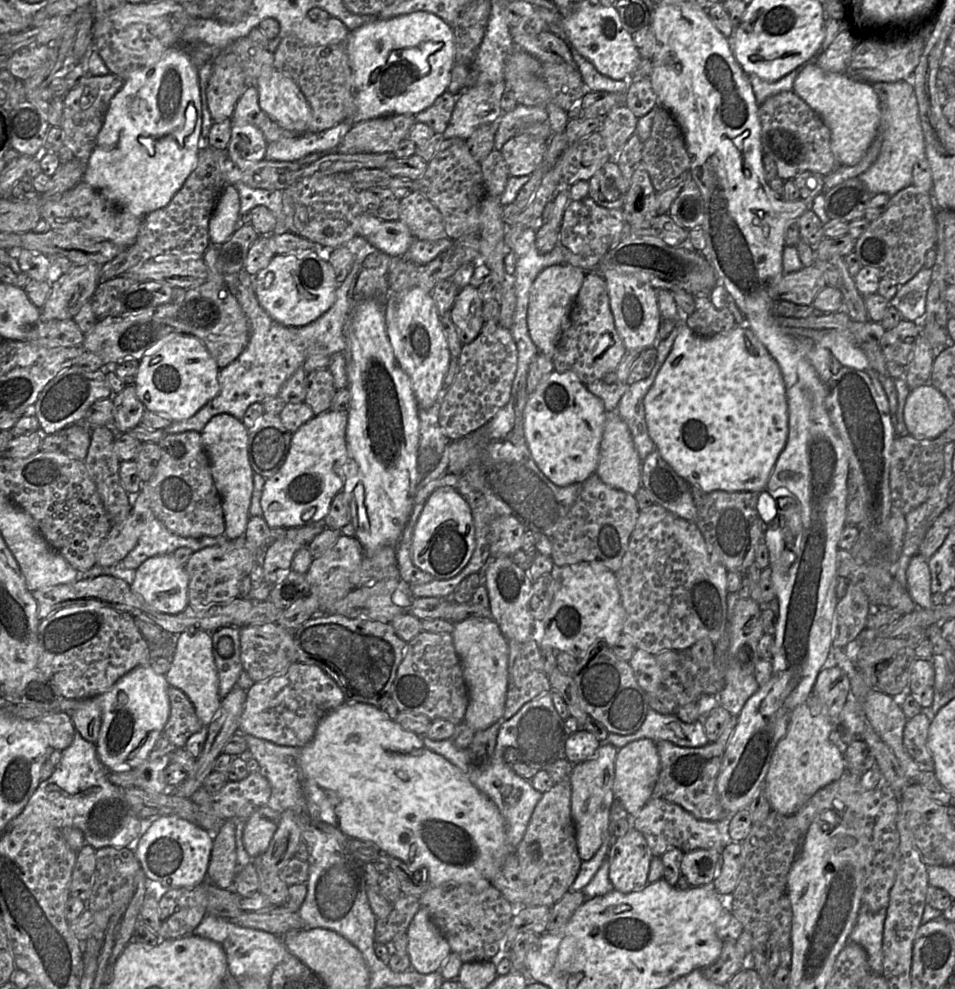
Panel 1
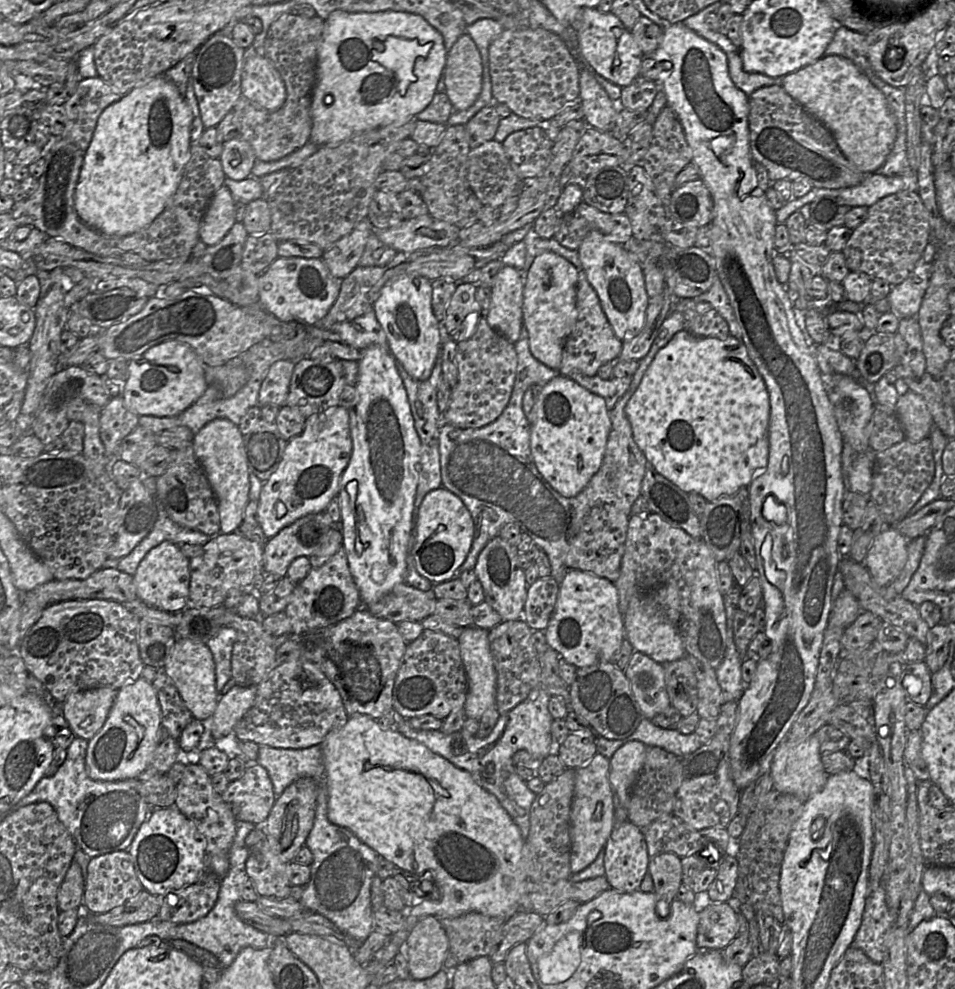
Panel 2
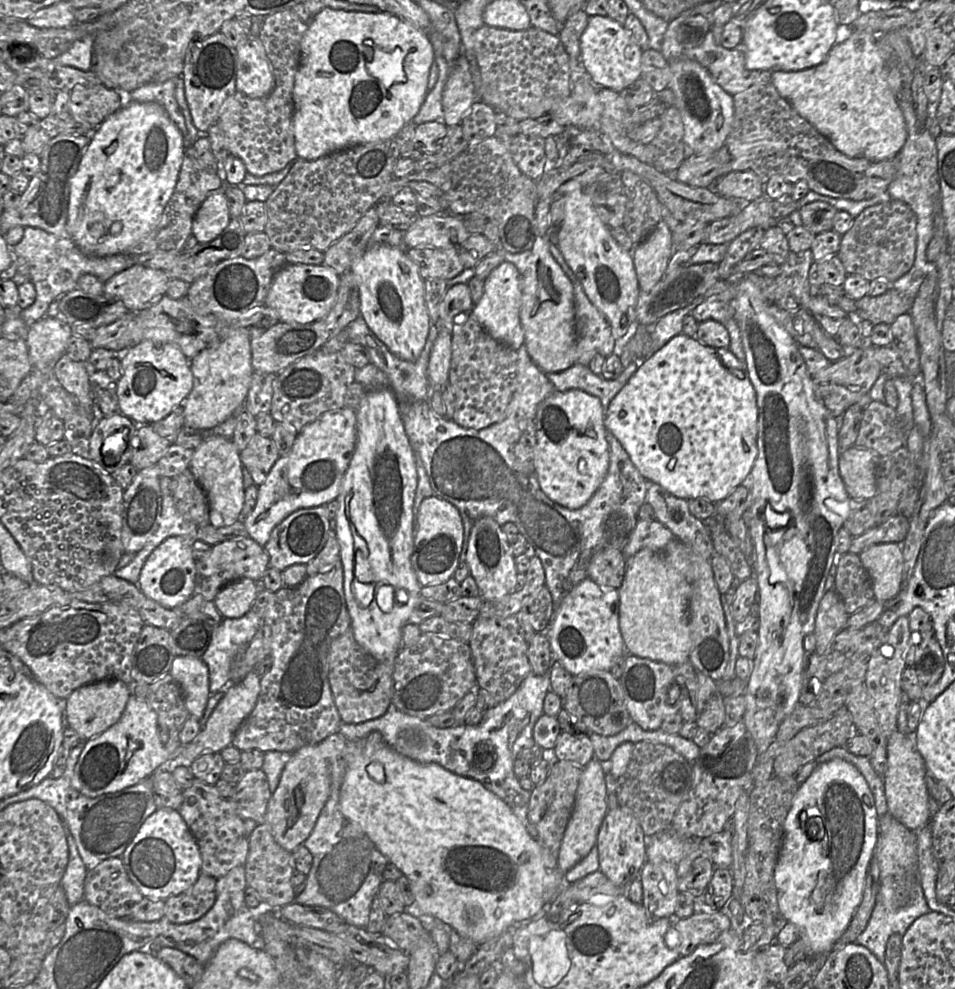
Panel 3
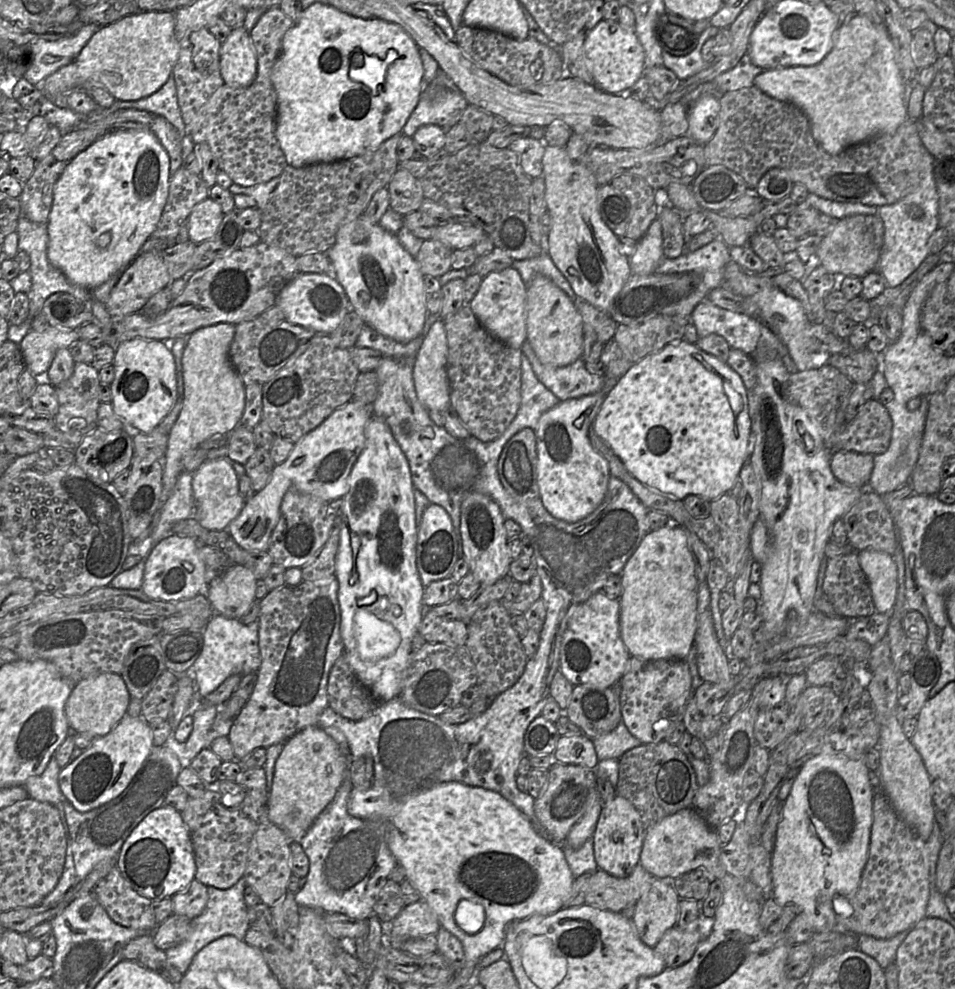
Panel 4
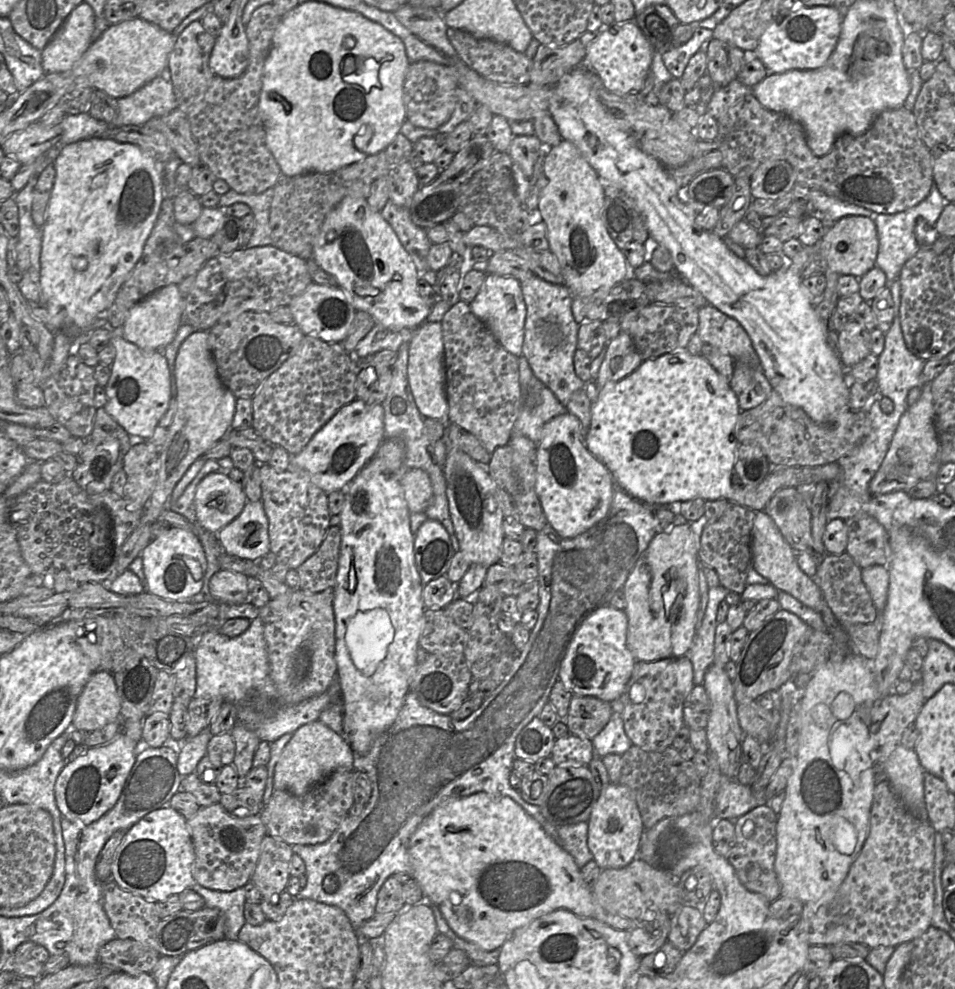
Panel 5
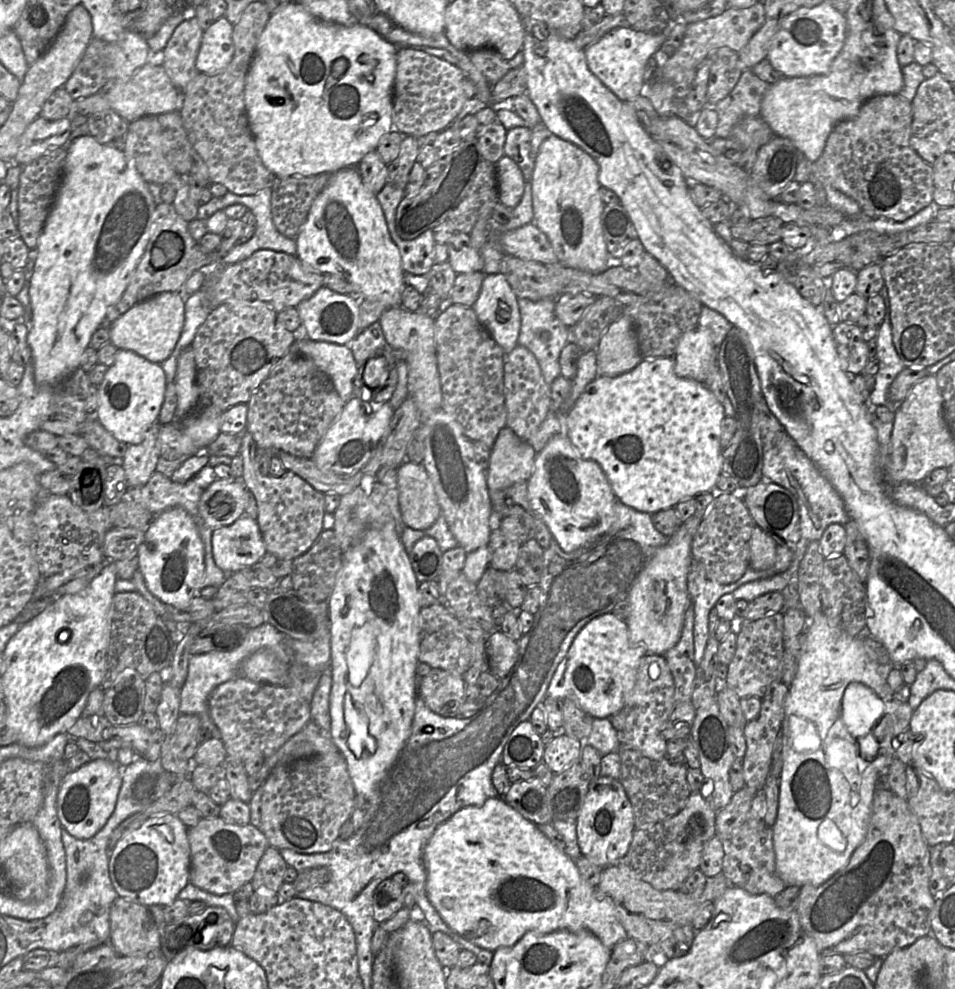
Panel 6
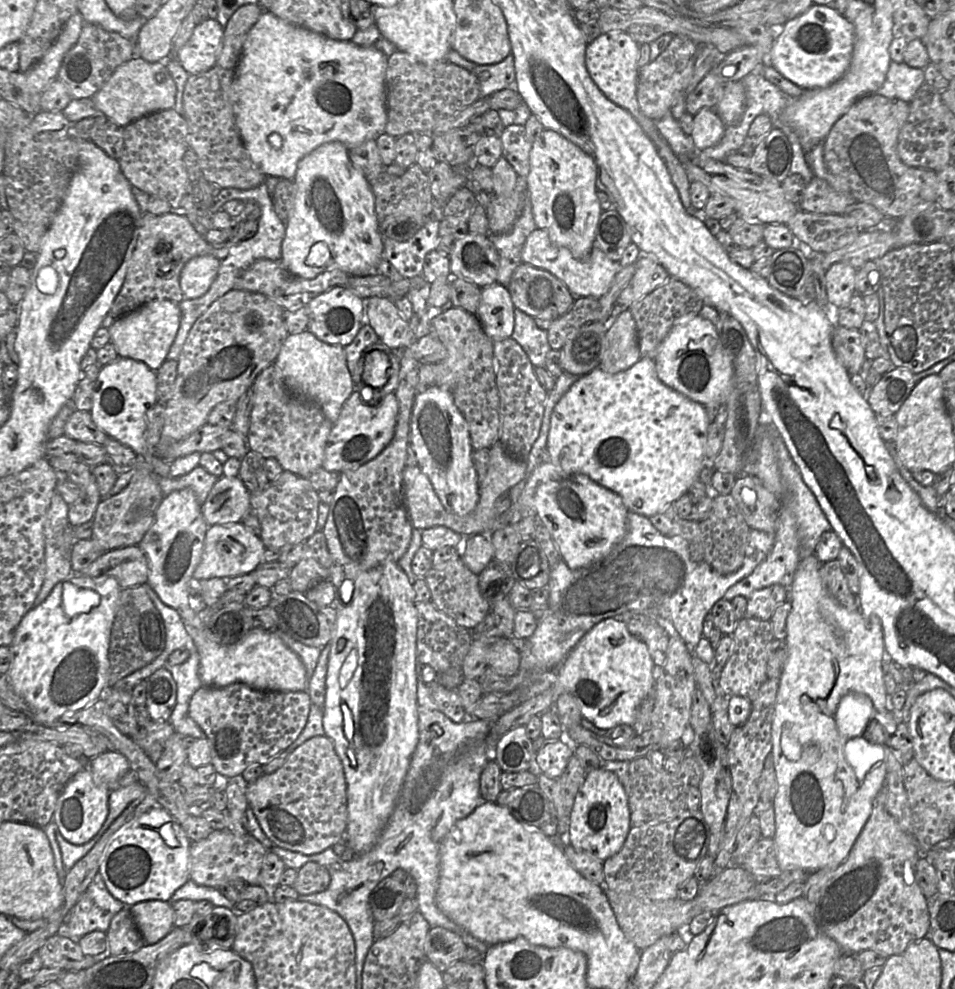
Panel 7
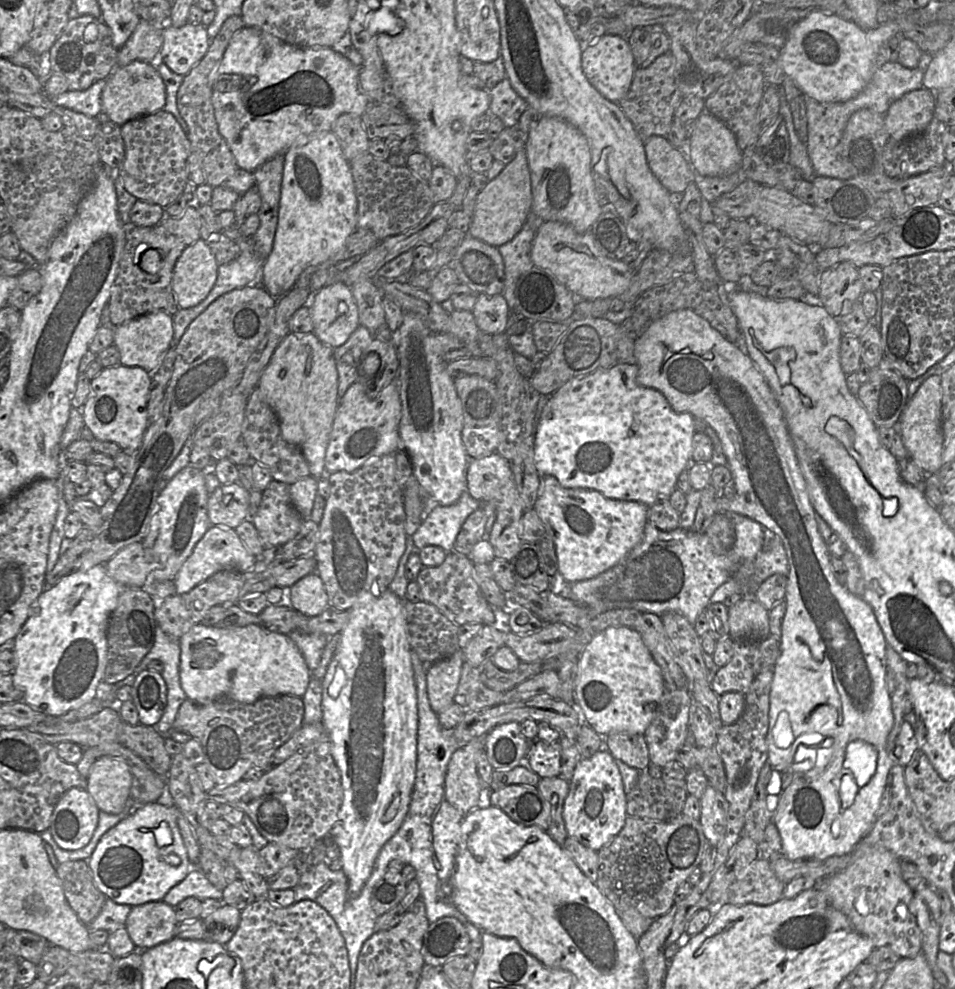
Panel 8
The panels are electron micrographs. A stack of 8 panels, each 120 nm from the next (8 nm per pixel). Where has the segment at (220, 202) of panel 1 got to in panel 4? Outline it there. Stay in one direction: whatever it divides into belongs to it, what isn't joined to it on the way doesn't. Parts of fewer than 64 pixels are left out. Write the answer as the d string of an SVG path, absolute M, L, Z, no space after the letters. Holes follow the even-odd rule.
M205 198L198 203L187 218L189 240L201 244L210 239L220 226L224 213L218 203Z

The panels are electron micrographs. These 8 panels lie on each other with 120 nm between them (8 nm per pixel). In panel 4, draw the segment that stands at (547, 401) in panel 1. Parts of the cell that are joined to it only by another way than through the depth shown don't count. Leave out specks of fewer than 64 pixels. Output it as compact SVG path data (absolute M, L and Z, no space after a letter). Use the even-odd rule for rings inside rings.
M618 346L613 359L607 364L606 373L603 376L604 385L600 391L578 398L562 400L539 419L535 429L538 454L538 488L544 507L559 520L576 523L586 518L600 505L606 495L611 476L608 462L592 446L589 431L605 398L633 364Z

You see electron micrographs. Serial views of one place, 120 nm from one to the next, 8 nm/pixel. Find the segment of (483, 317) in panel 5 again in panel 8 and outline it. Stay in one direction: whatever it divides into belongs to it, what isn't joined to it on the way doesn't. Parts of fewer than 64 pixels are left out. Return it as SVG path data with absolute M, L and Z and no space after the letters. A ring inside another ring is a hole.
M479 293L472 314L483 333L495 334L506 330L509 308L502 294Z

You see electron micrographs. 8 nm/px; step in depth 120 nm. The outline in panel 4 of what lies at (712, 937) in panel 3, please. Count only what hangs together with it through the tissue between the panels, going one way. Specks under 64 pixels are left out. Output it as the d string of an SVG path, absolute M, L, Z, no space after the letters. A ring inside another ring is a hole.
M699 916L687 929L676 925L666 930L654 950L663 958L666 968L678 967L688 962L697 946L712 931L714 917Z

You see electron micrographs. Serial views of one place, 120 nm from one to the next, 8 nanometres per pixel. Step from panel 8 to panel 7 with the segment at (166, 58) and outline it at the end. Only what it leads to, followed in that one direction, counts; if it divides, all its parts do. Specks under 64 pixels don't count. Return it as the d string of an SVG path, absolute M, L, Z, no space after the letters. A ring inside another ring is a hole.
M216 18L197 24L190 39L176 53L176 60L190 75L209 70L220 54L223 34Z

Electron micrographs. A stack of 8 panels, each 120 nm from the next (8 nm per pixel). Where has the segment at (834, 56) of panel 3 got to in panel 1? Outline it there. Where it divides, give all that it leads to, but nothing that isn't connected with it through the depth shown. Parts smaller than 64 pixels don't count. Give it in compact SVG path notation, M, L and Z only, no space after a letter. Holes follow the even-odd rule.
M816 64L805 68L794 81L793 92L805 101L828 127L831 151L839 165L858 164L879 134L880 99L871 83L841 73L826 72Z

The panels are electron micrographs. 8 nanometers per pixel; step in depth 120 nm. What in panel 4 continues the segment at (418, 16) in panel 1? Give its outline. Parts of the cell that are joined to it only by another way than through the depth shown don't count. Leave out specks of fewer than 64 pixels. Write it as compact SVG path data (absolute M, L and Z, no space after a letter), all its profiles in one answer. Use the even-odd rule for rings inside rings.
M317 2L304 9L298 21L295 21L285 33L279 56L272 69L271 79L277 95L276 137L285 155L287 165L299 168L319 162L329 163L349 159L373 152L390 137L402 133L402 129L416 108L423 91L424 70L419 47L401 26L377 17L362 19L334 6Z

